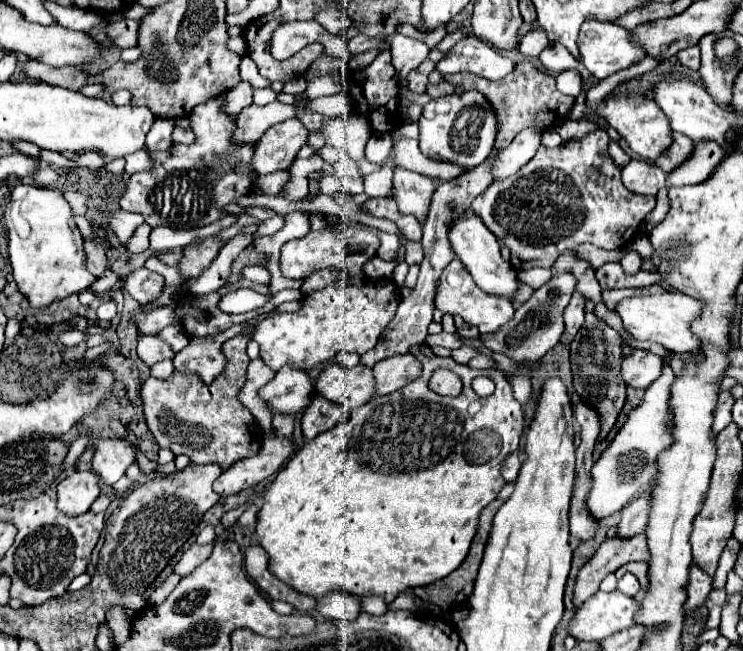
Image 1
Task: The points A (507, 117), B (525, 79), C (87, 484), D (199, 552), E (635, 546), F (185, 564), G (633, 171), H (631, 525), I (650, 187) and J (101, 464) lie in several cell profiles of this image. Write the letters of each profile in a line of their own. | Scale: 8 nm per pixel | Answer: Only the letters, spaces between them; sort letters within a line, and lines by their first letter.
A B
C
D F
E
G I
H
J

